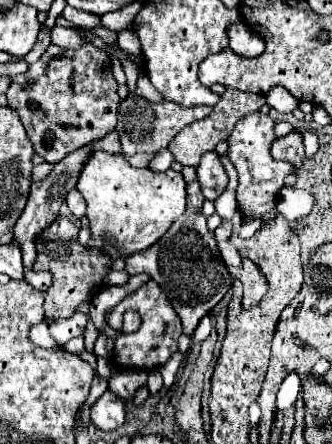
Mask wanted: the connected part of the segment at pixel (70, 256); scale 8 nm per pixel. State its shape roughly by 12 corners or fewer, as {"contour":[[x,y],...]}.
{"contour":[[56,217],[36,237],[50,319],[70,317],[104,287],[110,259]]}

